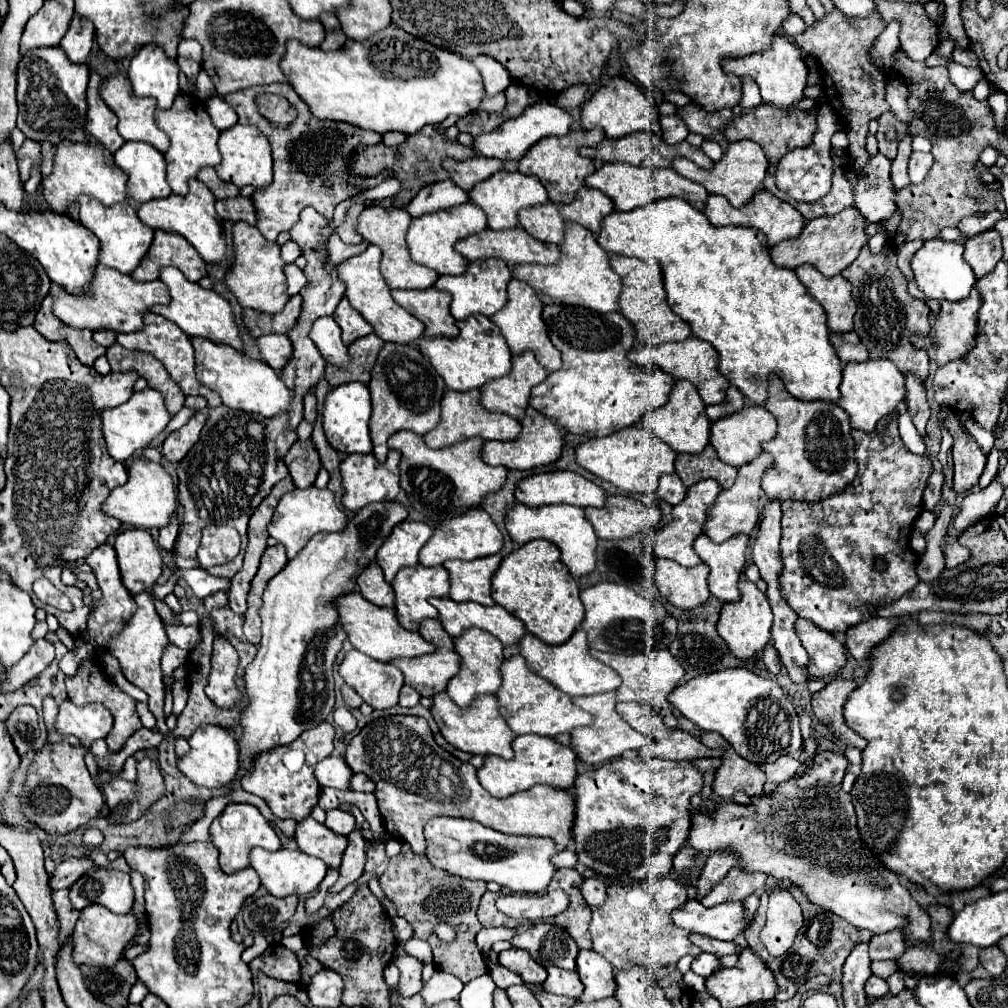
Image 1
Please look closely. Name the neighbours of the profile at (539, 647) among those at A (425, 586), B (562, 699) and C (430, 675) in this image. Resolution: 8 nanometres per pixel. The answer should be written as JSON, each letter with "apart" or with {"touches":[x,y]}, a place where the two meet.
{"A":"apart","B":{"touches":[544,678]},"C":"apart"}

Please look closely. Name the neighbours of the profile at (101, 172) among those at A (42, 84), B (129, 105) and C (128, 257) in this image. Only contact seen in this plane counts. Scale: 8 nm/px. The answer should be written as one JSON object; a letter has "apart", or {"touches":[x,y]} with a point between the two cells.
{"A":{"touches":[72,142]},"B":"apart","C":{"touches":[101,202]}}

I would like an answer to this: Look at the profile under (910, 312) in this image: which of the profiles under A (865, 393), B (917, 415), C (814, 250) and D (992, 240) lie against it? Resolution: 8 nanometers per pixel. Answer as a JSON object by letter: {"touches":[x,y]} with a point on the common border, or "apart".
{"A":{"touches":[891,361]},"B":{"touches":[916,374]},"C":{"touches":[854,259]},"D":"apart"}

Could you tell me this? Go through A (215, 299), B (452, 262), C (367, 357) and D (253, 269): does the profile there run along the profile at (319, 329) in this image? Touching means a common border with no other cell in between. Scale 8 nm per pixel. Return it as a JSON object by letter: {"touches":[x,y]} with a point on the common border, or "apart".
{"A":"apart","B":"apart","C":{"touches":[343,367]},"D":"apart"}

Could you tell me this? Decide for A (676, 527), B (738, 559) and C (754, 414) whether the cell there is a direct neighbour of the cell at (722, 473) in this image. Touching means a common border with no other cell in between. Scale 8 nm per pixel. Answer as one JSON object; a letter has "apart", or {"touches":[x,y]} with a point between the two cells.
{"A":{"touches":[706,479]},"B":"apart","C":{"touches":[719,457]}}

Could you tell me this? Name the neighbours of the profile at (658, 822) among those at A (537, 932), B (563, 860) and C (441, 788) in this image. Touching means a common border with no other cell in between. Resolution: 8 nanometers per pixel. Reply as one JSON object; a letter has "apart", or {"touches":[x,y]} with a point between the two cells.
{"A":"apart","B":{"touches":[575,853]},"C":{"touches":[573,818]}}

